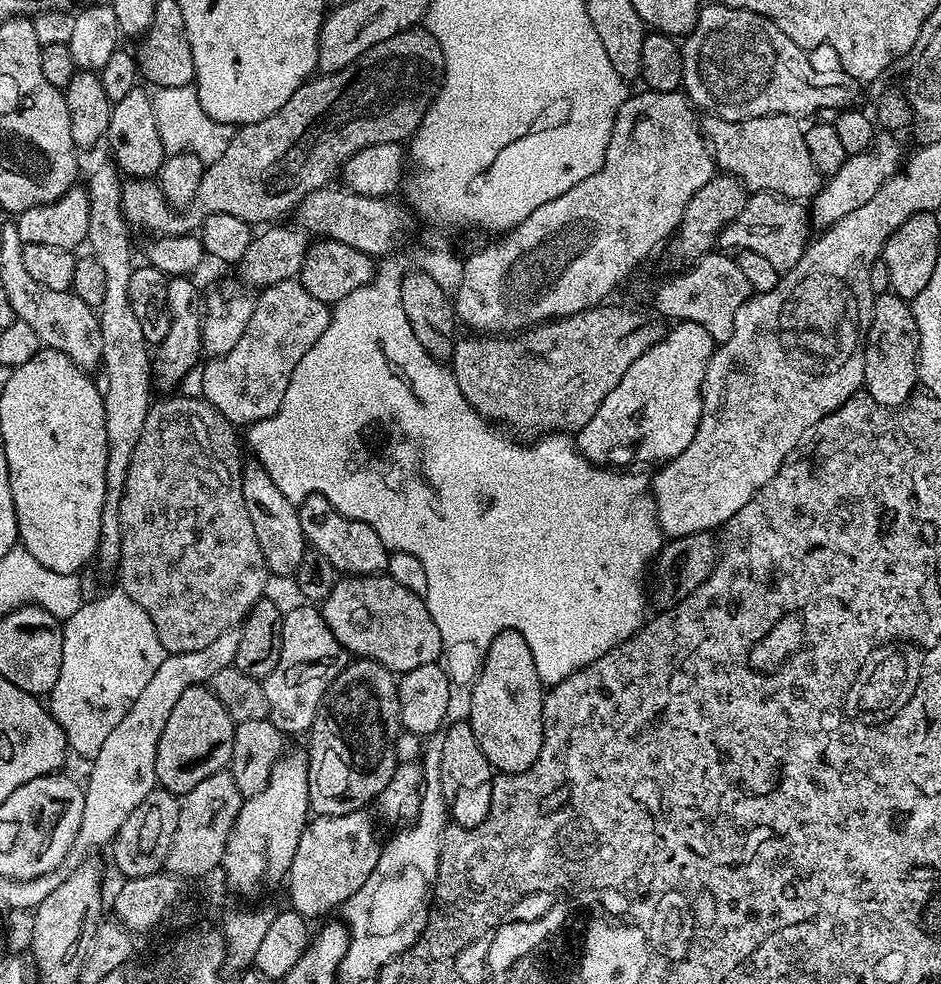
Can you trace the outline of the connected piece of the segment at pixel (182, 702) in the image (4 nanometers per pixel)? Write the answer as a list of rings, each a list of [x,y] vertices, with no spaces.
[[[195,684],[182,690],[182,698],[170,710],[166,730],[158,738],[156,755],[156,782],[173,796],[184,796],[198,782],[206,782],[210,774],[225,771],[232,763],[236,721],[230,718],[228,708],[212,692],[211,687]]]

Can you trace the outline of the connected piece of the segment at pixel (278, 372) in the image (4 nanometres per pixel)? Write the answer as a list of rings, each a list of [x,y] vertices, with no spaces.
[[[299,279],[279,280],[263,289],[256,296],[256,309],[250,318],[250,326],[246,326],[246,334],[238,338],[234,350],[225,356],[209,359],[209,364],[203,365],[204,377],[200,380],[204,387],[203,399],[210,401],[234,426],[257,424],[270,418],[282,406],[282,398],[286,398],[294,366],[298,366],[302,354],[306,354],[306,350],[314,346],[318,338],[322,338],[331,317],[329,305],[318,302],[318,298],[314,298],[314,294],[310,294],[310,290],[306,290]]]

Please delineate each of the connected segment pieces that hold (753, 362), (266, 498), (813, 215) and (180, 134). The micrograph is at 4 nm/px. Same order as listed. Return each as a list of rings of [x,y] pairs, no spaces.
[[[795,265],[781,275],[780,281],[769,293],[753,294],[748,297],[734,318],[734,334],[730,334],[730,338],[726,338],[726,342],[713,351],[706,366],[706,378],[700,391],[702,414],[698,430],[694,434],[694,442],[690,442],[690,446],[686,446],[682,454],[667,461],[657,471],[661,472],[656,477],[654,475],[651,477],[650,492],[656,502],[656,518],[665,537],[675,538],[699,532],[712,532],[727,524],[730,518],[734,518],[734,514],[738,514],[738,510],[742,510],[742,506],[746,506],[746,502],[750,502],[750,498],[754,498],[754,494],[759,492],[762,486],[766,486],[776,477],[776,472],[784,465],[786,457],[800,447],[802,441],[809,435],[808,431],[811,433],[820,421],[861,391],[864,382],[864,343],[870,330],[870,319],[860,320],[860,307],[863,306],[864,300],[866,304],[868,295],[868,291],[860,288],[860,284],[852,284],[848,276],[824,276],[824,272],[808,272],[808,276],[804,276],[799,266]]]
[[[245,463],[240,477],[242,494],[246,498],[246,510],[250,514],[250,522],[254,522],[254,535],[258,538],[258,546],[262,546],[262,558],[266,562],[269,573],[273,577],[295,577],[306,551],[306,541],[297,505],[290,498],[286,498],[282,490],[278,490],[278,486],[274,486],[274,482],[260,464]]]
[[[877,139],[866,152],[859,152],[857,156],[849,156],[848,161],[842,165],[833,176],[823,181],[822,187],[816,193],[810,204],[810,220],[820,230],[828,229],[838,218],[846,218],[853,210],[858,210],[895,172],[901,171],[902,156],[900,160],[900,148],[892,140]]]
[[[192,84],[156,88],[151,93],[151,98],[154,122],[158,122],[158,134],[162,134],[162,146],[167,155],[189,152],[200,158],[207,166],[218,162],[218,158],[226,154],[226,146],[234,131],[233,125],[218,122],[210,118],[206,110],[202,110],[202,102],[198,102],[198,94]]]

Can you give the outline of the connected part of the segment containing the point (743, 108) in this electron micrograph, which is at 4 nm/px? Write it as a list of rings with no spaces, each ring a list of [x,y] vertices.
[[[716,2],[716,4],[705,3],[703,7],[701,7],[699,14],[696,15],[696,24],[692,28],[692,31],[683,37],[680,53],[682,54],[682,66],[684,67],[684,83],[682,88],[689,101],[691,101],[701,113],[717,116],[726,122],[742,122],[743,120],[762,118],[763,116],[791,116],[793,118],[801,118],[800,116],[812,116],[815,112],[822,111],[823,108],[844,110],[851,105],[848,103],[852,100],[854,81],[847,72],[843,70],[836,70],[836,73],[819,72],[819,70],[808,61],[809,53],[805,51],[805,49],[799,48],[790,38],[786,38],[786,34],[782,34],[782,30],[778,30],[778,26],[774,26],[774,22],[770,22],[768,17],[762,14],[754,14],[750,10],[731,8],[722,2]]]

